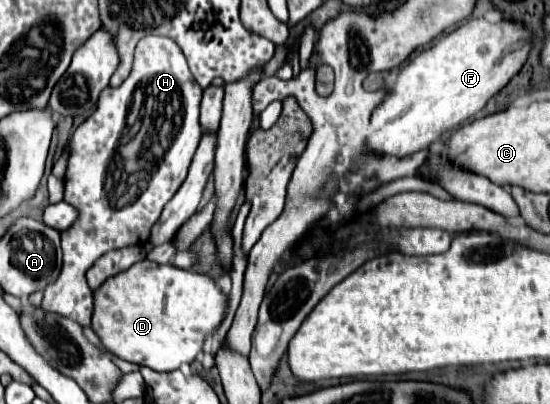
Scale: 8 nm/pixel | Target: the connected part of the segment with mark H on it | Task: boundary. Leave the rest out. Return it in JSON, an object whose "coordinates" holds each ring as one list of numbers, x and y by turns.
{"coordinates":[[146,35,140,39,134,53,134,67,130,77,120,87,106,87,100,93,96,111,74,131,70,137,68,169,66,169,66,191,64,201,80,211,80,217,72,229,62,235,64,265,60,277,46,287,40,309,56,313,66,319,76,319,80,327,90,327,94,311,94,291,86,283,86,271,108,251,122,249,124,245,138,245,148,239,152,225,158,221,160,211,176,189,184,183,192,157,200,143,200,99,202,89,196,85,188,71,186,57,180,47,162,35]]}

